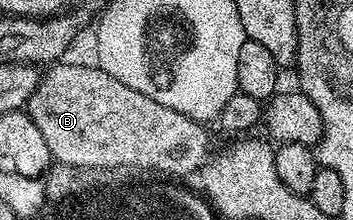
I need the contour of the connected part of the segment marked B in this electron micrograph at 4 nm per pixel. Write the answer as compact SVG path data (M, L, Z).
M54 63L41 74L36 91L26 104L32 123L44 135L48 151L59 166L80 167L81 169L136 169L147 171L152 167L168 168L173 174L197 174L211 156L210 133L201 120L180 115L148 95L140 95L133 87L124 87L120 79L112 79L108 71L90 65L66 65Z

